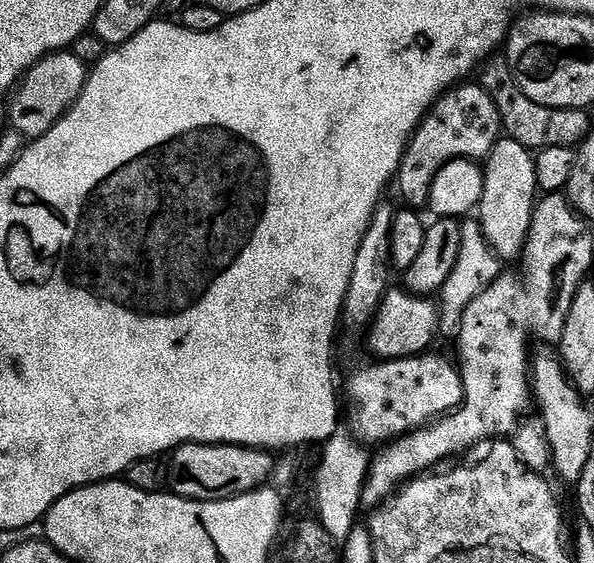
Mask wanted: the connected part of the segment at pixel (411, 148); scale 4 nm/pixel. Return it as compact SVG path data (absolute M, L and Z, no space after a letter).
M463 81L448 91L443 91L434 106L427 111L426 116L414 130L414 135L406 142L406 148L402 154L402 160L398 166L396 176L396 188L402 199L419 199L422 205L429 204L432 181L436 181L436 173L448 165L448 161L457 159L473 159L475 161L485 160L490 150L503 138L502 118L500 109L496 109L496 101L482 88L481 82Z

